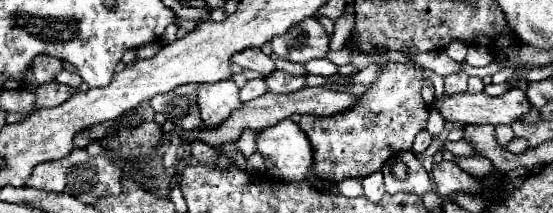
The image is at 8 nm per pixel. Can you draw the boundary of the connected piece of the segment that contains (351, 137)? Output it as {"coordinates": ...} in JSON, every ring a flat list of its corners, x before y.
{"coordinates":[[404,53,404,57,406,63,388,61,382,65,376,81,368,85,368,91,350,109,328,117,304,115,300,119,300,127,314,147,318,177,328,181,342,181,346,177,362,179,380,171,392,155,412,149,416,133,428,121,428,105,420,95,426,69,414,61,416,53]]}

